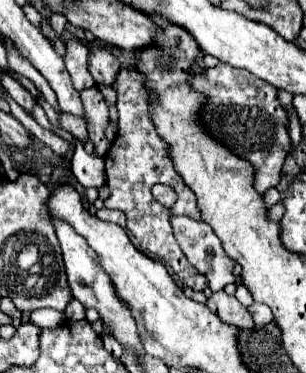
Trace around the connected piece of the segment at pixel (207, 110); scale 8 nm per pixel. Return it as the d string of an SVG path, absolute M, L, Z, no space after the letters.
M226 63L204 69L202 75L190 75L190 87L206 97L206 103L198 111L202 129L218 139L218 143L226 145L234 155L254 165L254 189L258 193L276 187L284 159L290 151L288 113L278 103L276 87L260 81L250 71L234 69Z

